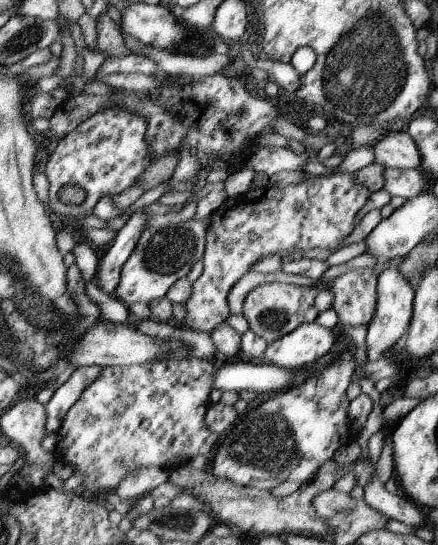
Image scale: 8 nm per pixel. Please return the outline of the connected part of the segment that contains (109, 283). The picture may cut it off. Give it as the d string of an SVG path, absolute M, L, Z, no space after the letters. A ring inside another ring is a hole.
M142 209L134 215L130 215L130 219L124 223L124 227L116 233L112 247L108 247L108 251L104 253L102 259L98 259L98 269L96 269L96 277L94 281L98 283L98 287L106 293L114 297L114 291L118 287L120 281L120 271L122 265L126 263L126 259L130 257L134 245L138 245L142 231L146 229L146 215L142 215Z

